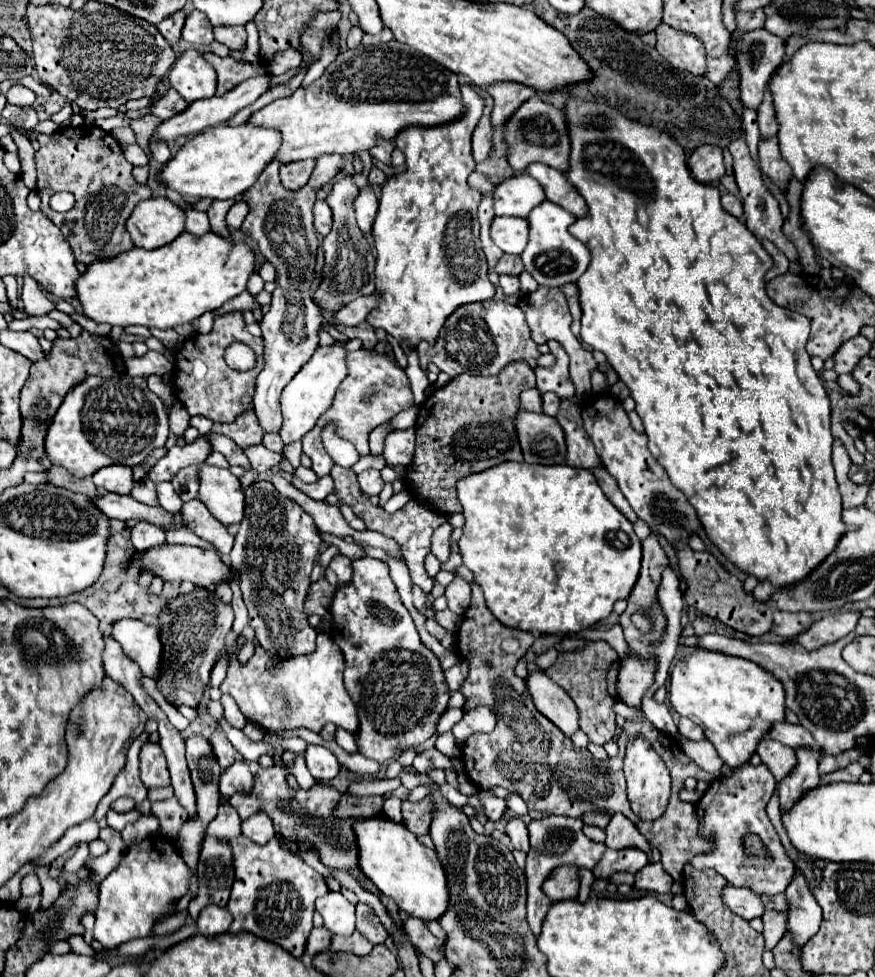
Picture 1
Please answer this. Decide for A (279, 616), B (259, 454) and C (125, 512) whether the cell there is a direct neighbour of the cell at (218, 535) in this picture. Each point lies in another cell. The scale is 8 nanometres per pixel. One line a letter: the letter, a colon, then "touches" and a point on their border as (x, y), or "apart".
A: touches (232, 545)
B: apart
C: touches (181, 519)

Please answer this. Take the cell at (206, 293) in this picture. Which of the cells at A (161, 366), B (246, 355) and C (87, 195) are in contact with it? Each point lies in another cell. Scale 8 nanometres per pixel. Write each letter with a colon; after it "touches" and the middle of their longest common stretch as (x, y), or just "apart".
A: apart
B: apart
C: touches (111, 256)

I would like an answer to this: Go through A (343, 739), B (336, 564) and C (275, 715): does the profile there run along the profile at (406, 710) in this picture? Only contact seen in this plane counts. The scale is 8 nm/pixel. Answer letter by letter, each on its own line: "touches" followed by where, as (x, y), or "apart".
A: touches (355, 742)
B: touches (351, 576)
C: touches (343, 680)

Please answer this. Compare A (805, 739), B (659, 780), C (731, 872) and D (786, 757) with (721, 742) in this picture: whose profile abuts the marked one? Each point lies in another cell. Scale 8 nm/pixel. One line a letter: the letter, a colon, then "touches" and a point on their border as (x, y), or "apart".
A: touches (773, 725)
B: apart
C: touches (741, 764)
D: touches (758, 743)

